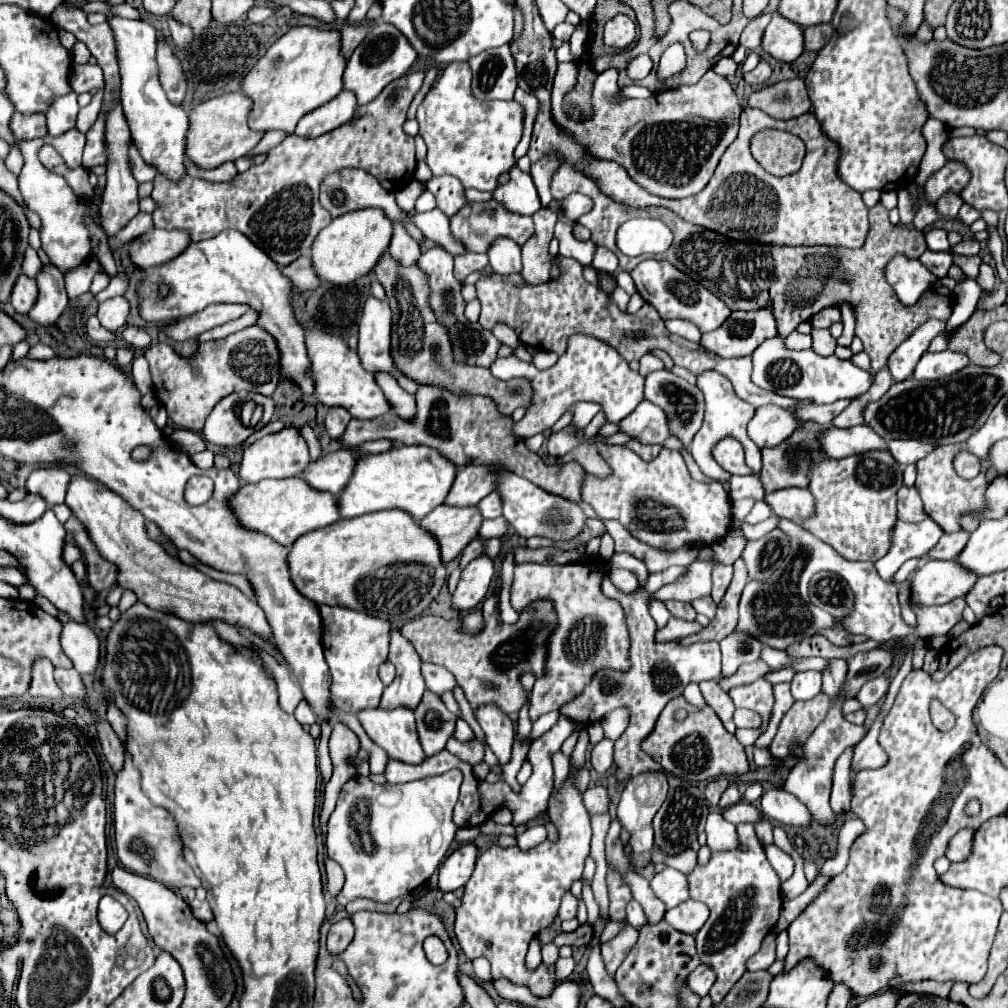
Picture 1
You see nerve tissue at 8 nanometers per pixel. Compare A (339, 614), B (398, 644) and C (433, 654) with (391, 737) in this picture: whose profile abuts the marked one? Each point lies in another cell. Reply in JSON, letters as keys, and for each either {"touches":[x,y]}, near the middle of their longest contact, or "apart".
{"A":{"touches":[367,707]},"B":{"touches":[404,706]},"C":"apart"}

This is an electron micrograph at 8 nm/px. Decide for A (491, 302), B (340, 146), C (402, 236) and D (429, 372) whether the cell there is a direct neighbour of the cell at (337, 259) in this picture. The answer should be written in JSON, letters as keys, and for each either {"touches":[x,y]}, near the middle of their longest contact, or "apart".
{"A":"apart","B":{"touches":[317,235]},"C":{"touches":[390,236]},"D":{"touches":[377,260]}}

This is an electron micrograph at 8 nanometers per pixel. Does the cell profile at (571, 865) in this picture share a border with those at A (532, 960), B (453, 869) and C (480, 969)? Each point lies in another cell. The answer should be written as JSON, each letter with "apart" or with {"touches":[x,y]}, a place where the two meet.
{"A":{"touches":[526,954]},"B":{"touches":[472,873]},"C":{"touches":[487,960]}}

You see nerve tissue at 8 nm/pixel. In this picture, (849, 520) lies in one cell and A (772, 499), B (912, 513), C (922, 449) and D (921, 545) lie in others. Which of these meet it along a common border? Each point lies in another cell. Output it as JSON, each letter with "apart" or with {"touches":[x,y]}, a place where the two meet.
{"A":{"touches":[813,505]},"B":{"touches":[896,503]},"C":{"touches":[894,458]},"D":{"touches":[891,543]}}

